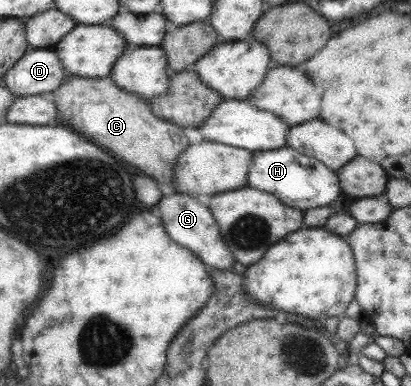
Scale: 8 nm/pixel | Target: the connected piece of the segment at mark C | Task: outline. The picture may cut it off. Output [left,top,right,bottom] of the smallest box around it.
[51,74,187,192]

